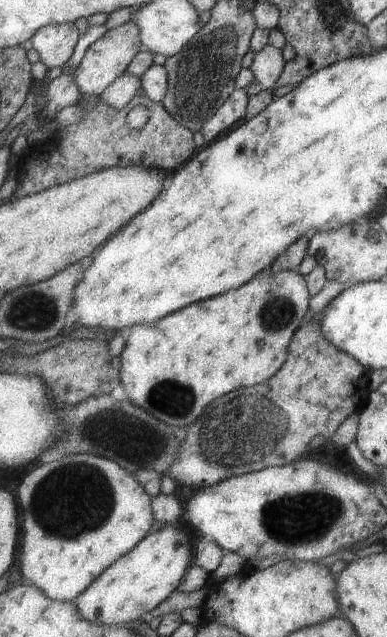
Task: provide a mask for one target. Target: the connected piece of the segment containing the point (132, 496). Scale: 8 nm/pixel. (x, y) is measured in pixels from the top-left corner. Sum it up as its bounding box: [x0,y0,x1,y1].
[19,454,155,601]

